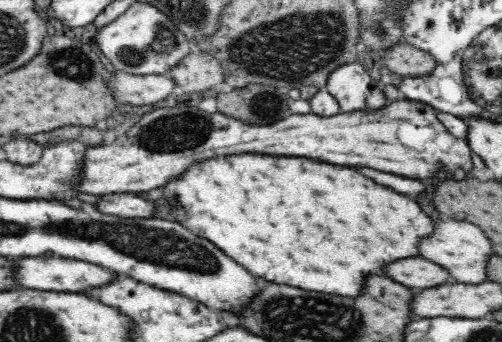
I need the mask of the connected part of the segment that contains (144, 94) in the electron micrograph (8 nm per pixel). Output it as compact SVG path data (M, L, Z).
M116 72L112 82L112 88L116 90L120 103L128 103L134 106L144 104L156 104L156 102L168 101L173 103L174 92L179 90L178 83L166 75L128 75Z

